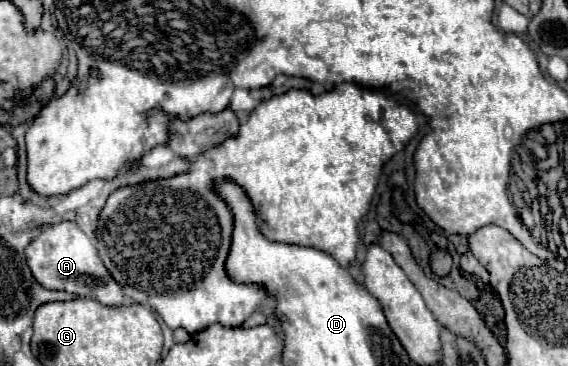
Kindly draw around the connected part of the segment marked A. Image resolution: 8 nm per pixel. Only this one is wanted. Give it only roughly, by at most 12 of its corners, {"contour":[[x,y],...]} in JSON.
{"contour":[[75,222],[43,228],[27,246],[41,286],[125,304]]}

